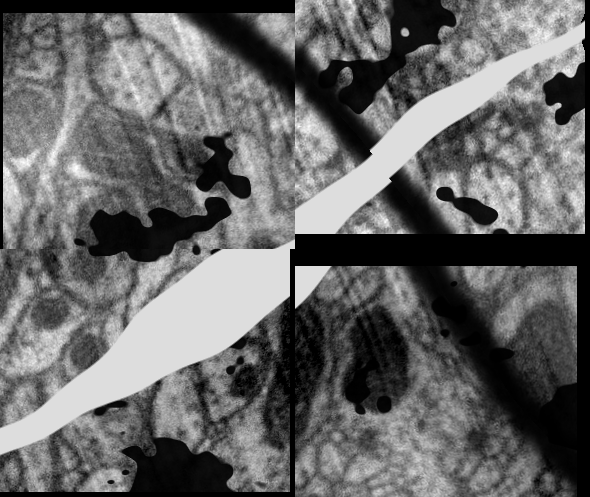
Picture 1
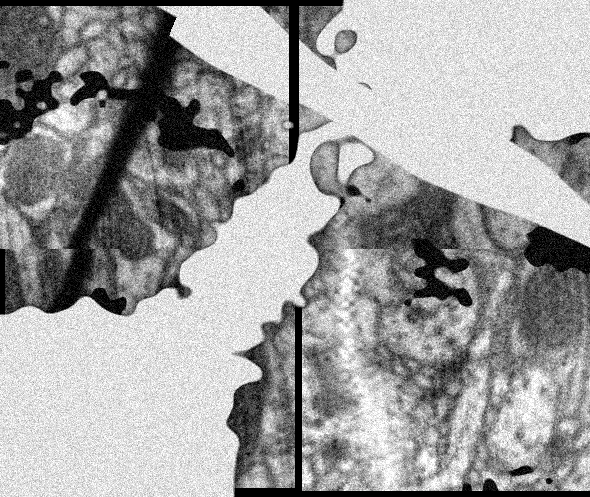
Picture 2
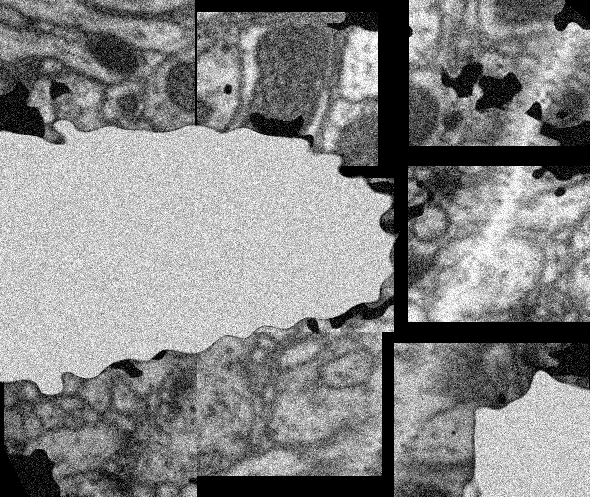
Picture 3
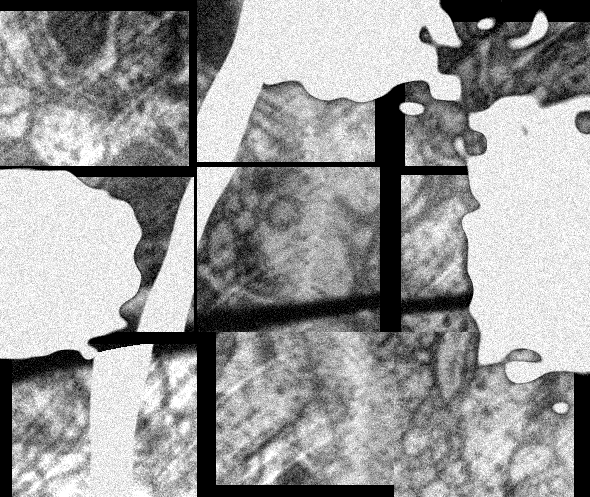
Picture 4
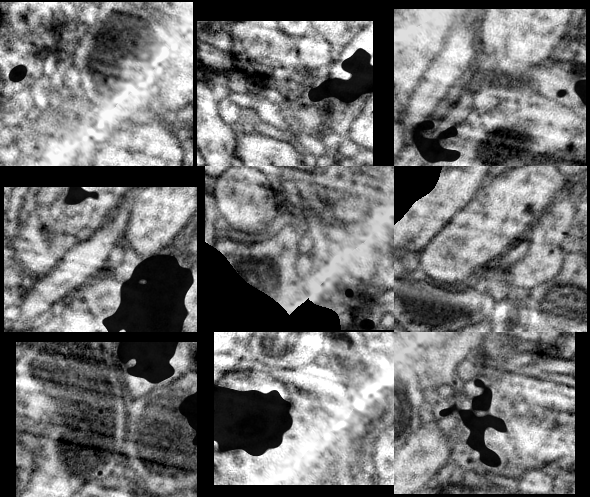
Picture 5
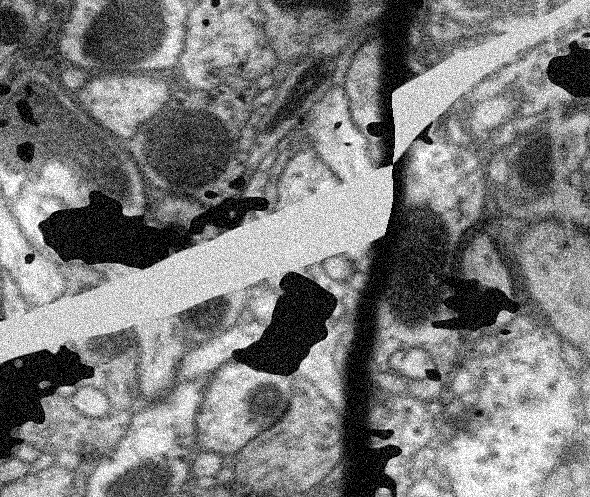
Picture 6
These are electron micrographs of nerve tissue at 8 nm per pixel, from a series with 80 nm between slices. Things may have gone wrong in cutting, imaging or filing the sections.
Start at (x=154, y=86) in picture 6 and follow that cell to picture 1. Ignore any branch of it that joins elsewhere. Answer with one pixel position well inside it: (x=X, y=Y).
(x=137, y=79)

